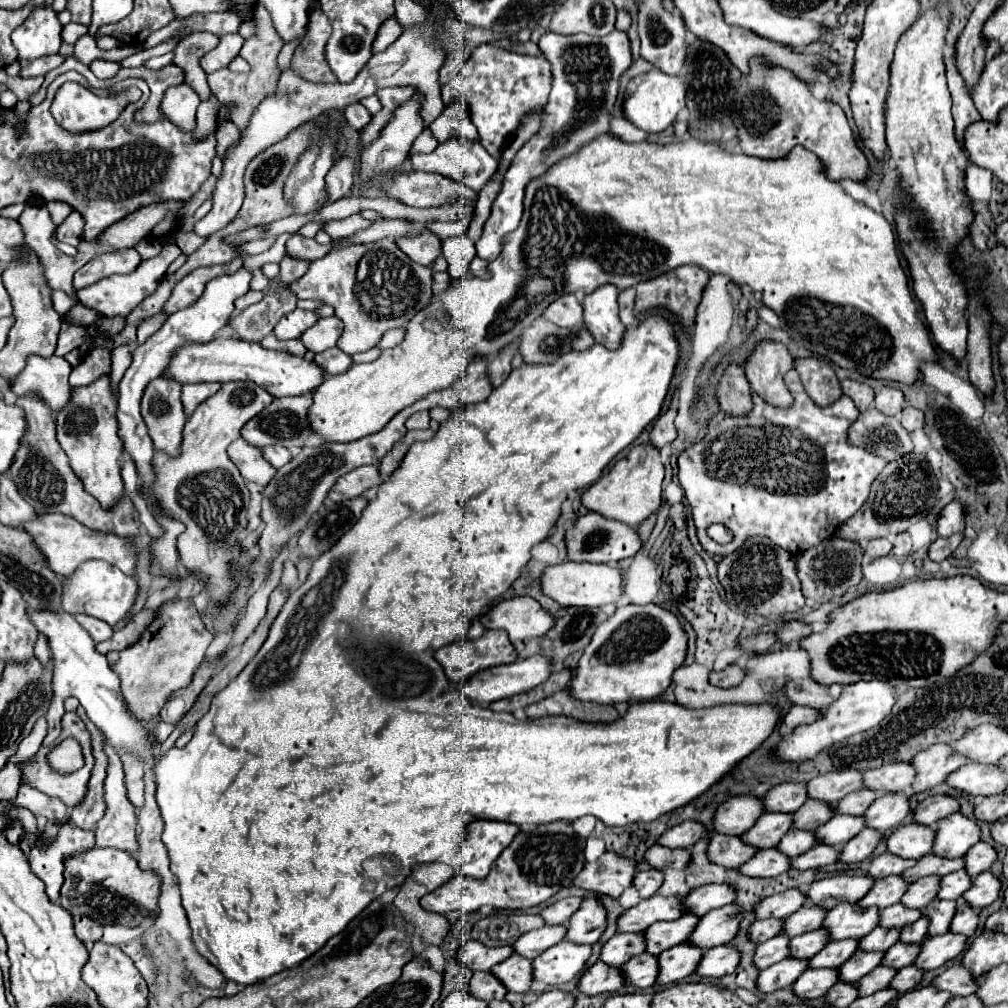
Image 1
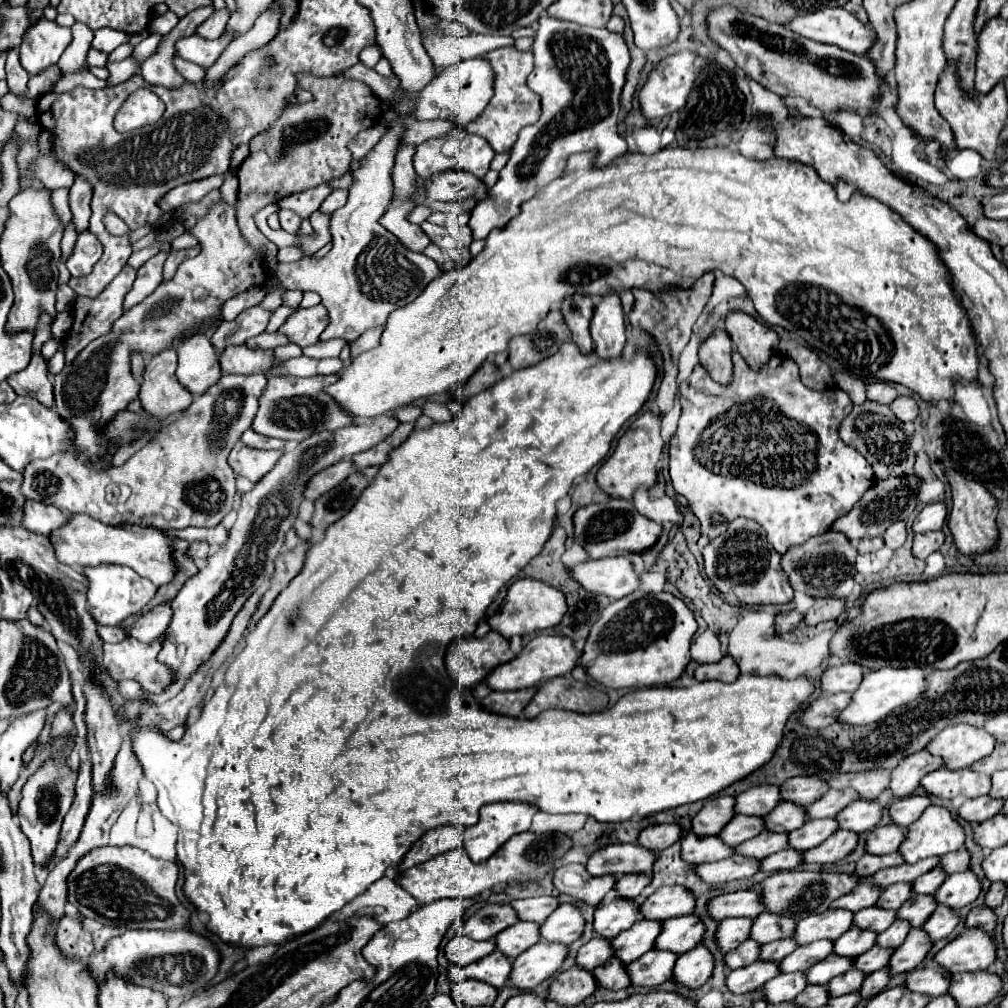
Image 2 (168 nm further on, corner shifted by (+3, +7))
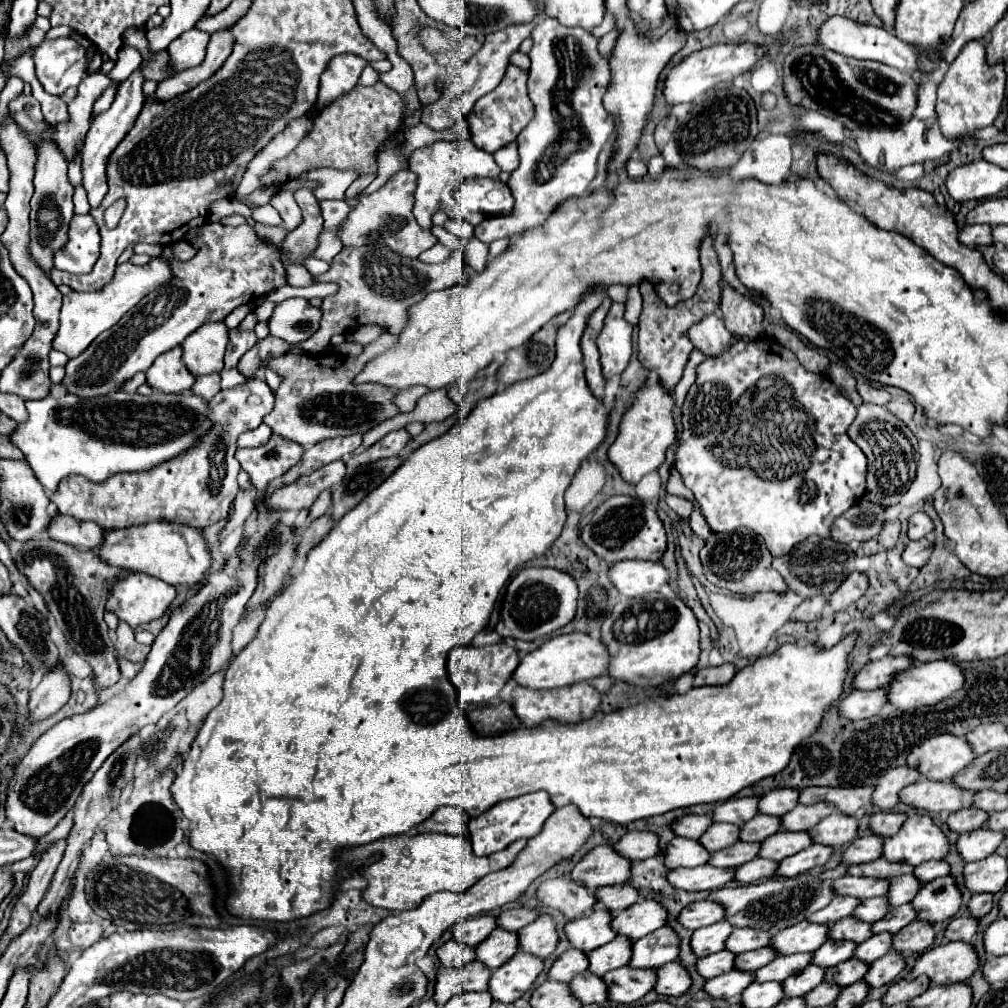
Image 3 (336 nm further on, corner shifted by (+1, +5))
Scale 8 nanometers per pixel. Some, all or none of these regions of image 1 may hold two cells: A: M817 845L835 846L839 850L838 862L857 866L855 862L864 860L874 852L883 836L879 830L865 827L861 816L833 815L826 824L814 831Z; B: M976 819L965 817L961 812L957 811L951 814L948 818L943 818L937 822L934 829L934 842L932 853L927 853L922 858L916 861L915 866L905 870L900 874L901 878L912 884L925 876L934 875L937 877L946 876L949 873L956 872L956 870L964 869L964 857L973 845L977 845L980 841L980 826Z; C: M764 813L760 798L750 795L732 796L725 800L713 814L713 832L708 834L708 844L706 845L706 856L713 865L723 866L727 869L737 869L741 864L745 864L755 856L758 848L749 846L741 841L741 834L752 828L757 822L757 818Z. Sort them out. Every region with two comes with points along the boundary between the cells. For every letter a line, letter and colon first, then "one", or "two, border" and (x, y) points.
A: two, border (865, 828), (853, 835), (839, 850)
B: two, border (932, 853), (939, 857), (960, 857), (963, 859)
C: two, border (713, 831), (727, 835), (740, 837)

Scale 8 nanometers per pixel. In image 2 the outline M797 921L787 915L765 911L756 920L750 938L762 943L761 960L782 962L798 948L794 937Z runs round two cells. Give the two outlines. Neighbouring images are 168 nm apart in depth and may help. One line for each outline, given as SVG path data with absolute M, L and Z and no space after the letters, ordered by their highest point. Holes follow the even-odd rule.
M765 911L756 920L750 933L750 938L758 940L762 946L783 937L793 937L797 921L787 915Z
M794 936L783 937L783 939L778 939L762 946L761 960L782 962L782 959L794 953L797 948L798 942Z

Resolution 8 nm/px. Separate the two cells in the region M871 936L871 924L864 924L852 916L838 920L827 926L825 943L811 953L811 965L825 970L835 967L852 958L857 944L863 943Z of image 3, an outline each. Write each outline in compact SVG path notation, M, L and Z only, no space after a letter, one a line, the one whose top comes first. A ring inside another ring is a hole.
M852 916L838 920L827 926L826 939L831 941L842 941L851 944L860 944L872 936L871 924L864 924L855 920Z
M826 939L820 948L813 950L811 953L811 965L816 965L817 968L825 970L828 967L835 967L840 962L852 958L856 946L857 944Z

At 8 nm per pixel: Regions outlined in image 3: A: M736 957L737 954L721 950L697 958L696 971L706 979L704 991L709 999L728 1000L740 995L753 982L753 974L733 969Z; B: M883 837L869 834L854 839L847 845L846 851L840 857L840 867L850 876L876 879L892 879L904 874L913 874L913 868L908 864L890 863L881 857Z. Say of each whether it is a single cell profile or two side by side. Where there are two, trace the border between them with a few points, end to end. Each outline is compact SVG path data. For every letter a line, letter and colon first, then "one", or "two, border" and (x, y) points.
A: two, border (733, 969), (719, 974), (706, 980)
B: two, border (880, 857), (867, 862), (849, 864), (845, 868)

